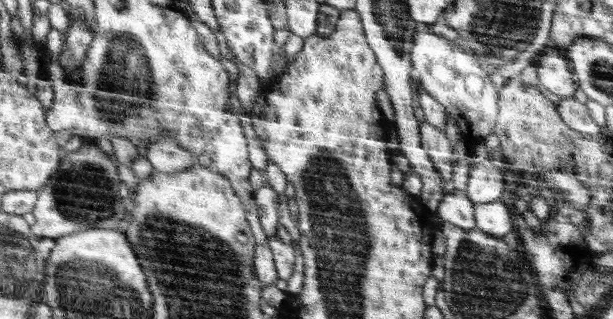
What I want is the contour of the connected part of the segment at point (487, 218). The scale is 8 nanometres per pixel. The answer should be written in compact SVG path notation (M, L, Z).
M501 199L483 204L474 204L474 219L476 229L489 233L495 237L505 237L513 230L511 210L505 206Z

